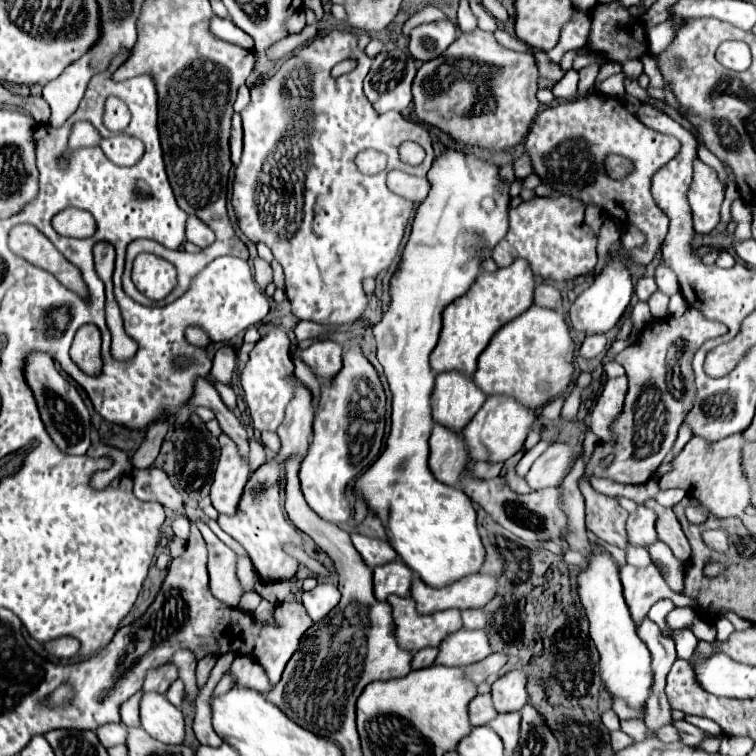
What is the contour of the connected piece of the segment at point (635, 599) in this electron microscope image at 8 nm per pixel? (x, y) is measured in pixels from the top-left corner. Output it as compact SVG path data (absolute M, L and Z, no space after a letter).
M630 564L620 566L620 580L624 588L624 598L630 608L630 614L634 622L638 624L648 610L662 598L669 598L676 607L689 607L700 611L694 599L682 594L676 594L668 588L662 574L654 564L648 564L644 568L636 568Z

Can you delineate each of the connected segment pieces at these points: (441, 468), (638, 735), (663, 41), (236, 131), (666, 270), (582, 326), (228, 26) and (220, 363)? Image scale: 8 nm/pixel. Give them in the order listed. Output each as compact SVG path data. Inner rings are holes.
M434 424L430 436L430 470L436 480L458 486L460 474L468 464L466 444L446 426Z
M622 720L620 722L620 730L626 732L628 736L634 738L634 742L640 742L646 734L646 726L642 720Z
M668 20L668 22L664 22L664 24L658 24L656 28L652 28L652 30L648 30L646 32L646 38L650 40L648 42L648 50L652 52L652 54L660 54L662 50L666 50L666 46L672 42L672 38L676 36L676 30L682 26L682 22L678 24L678 26L674 26L674 22L672 20Z
M234 114L234 118L232 118L230 148L232 148L232 162L234 162L234 166L238 166L240 156L242 156L242 120L240 120L240 114Z
M660 262L660 266L656 268L656 274L654 274L654 278L656 278L658 290L662 290L664 294L672 296L672 294L680 292L680 284L678 284L678 278L676 278L674 270L672 270L668 264Z
M614 256L608 260L606 268L594 278L592 286L588 290L584 290L576 302L570 308L570 324L576 332L584 334L584 336L594 336L594 334L606 334L608 330L612 330L620 316L624 314L626 306L630 304L634 286L630 280L630 272L626 268L626 264L620 264L620 260L616 260Z
M212 18L212 24L210 24L210 28L212 28L212 32L216 34L216 36L220 36L222 40L226 40L226 42L232 42L232 44L236 44L236 46L240 46L240 48L246 48L246 50L252 50L252 46L254 46L254 40L246 34L246 32L242 32L240 28L236 28L236 24L232 24L228 18Z
M222 346L219 349L220 352L214 356L214 368L210 372L210 376L220 374L222 372L222 384L230 384L232 380L232 374L234 374L234 368L236 368L236 352L232 346Z

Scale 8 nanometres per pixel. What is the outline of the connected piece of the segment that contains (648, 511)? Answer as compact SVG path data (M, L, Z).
M638 504L636 512L628 516L626 530L628 530L628 542L636 546L650 546L656 540L656 512L652 508L644 508L644 504Z

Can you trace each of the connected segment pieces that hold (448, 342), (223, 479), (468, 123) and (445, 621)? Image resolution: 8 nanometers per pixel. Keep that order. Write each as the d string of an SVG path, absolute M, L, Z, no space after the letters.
M516 258L510 266L498 268L496 272L480 272L470 290L456 302L448 304L442 312L440 338L430 354L434 374L458 370L472 376L476 370L476 360L490 342L492 334L534 304L534 286L534 272L524 258Z
M220 434L218 440L220 440L222 452L220 452L214 484L210 490L210 500L220 514L232 514L236 512L240 492L248 482L250 464L246 458L240 456L234 440L230 440L224 434Z
M476 28L474 32L460 34L460 38L436 60L430 60L418 68L412 82L414 112L420 122L434 126L452 136L462 146L478 146L488 152L506 152L524 140L530 122L534 120L540 102L536 100L538 68L530 52L514 52L500 46L492 32Z
M388 596L396 624L396 638L404 650L412 654L426 646L440 646L440 642L462 628L460 610L442 610L434 614L418 614L412 598Z

